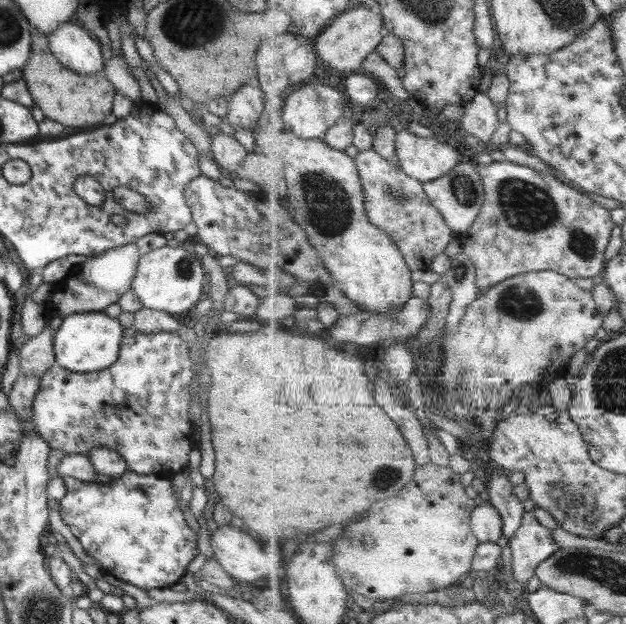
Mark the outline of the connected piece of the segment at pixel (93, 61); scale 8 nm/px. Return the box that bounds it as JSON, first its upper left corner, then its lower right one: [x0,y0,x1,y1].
[46,22,102,75]

